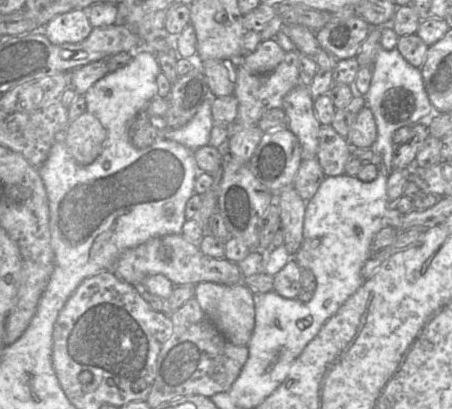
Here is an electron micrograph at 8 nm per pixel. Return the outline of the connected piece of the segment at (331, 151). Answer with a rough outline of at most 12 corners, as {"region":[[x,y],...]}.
{"region":[[321,125],[316,158],[325,176],[345,174],[350,144]]}

